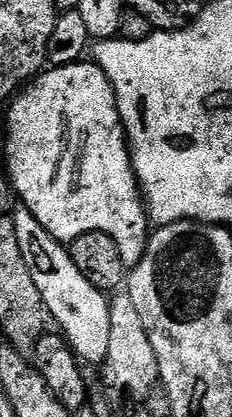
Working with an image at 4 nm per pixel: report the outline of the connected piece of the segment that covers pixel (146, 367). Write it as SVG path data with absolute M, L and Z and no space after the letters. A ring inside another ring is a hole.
M122 290L109 297L110 313L108 326L108 354L101 365L102 378L114 392L123 392L126 396L145 398L160 384L160 362L156 358L156 350L152 350L151 339L144 330L143 321L132 303L129 291Z

